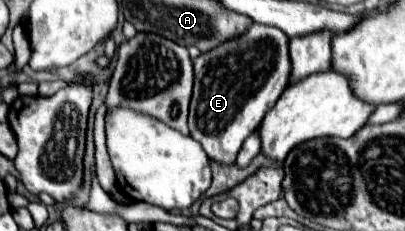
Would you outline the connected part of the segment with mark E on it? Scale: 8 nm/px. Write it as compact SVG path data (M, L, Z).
M253 24L247 34L193 60L195 88L189 110L189 130L211 160L233 164L243 140L255 132L263 114L279 100L279 94L287 88L291 66L287 62L287 46L289 38L283 30Z

